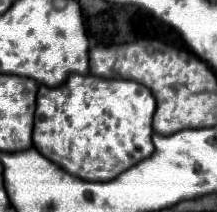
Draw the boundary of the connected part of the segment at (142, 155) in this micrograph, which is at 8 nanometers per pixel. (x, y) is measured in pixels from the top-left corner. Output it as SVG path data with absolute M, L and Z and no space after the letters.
M71 75L61 87L39 87L33 147L57 163L67 173L85 181L111 181L119 173L147 159L153 147L151 119L155 113L155 99L147 87L137 81L125 79L101 79L95 75Z

